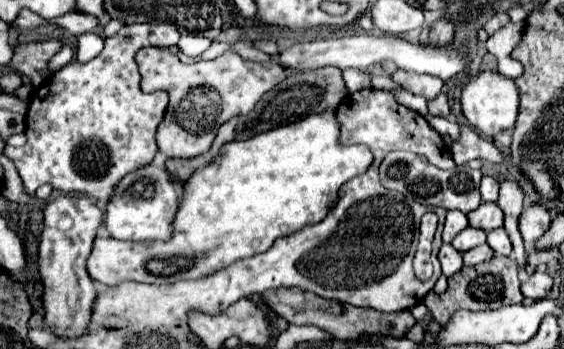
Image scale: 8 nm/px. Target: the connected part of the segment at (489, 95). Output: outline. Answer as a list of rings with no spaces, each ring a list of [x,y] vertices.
[[[482,71],[476,73],[462,89],[462,113],[470,125],[474,125],[484,135],[494,137],[502,129],[512,129],[518,115],[518,89],[512,79],[496,73]]]

